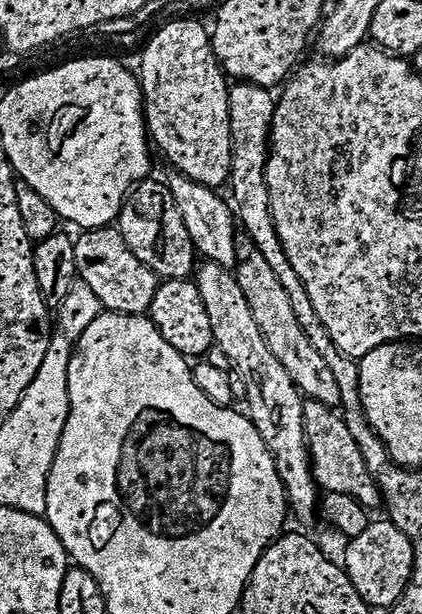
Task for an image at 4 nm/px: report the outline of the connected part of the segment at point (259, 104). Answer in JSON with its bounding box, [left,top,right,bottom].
[227,83,298,289]

